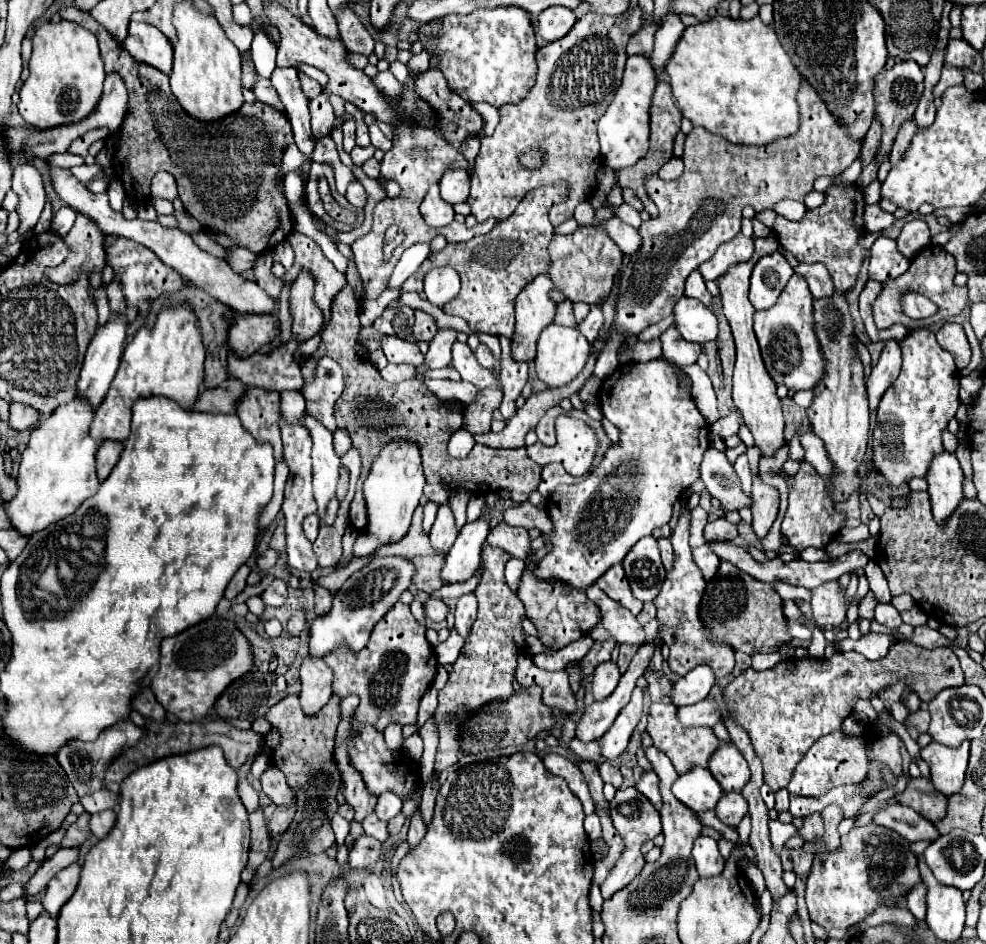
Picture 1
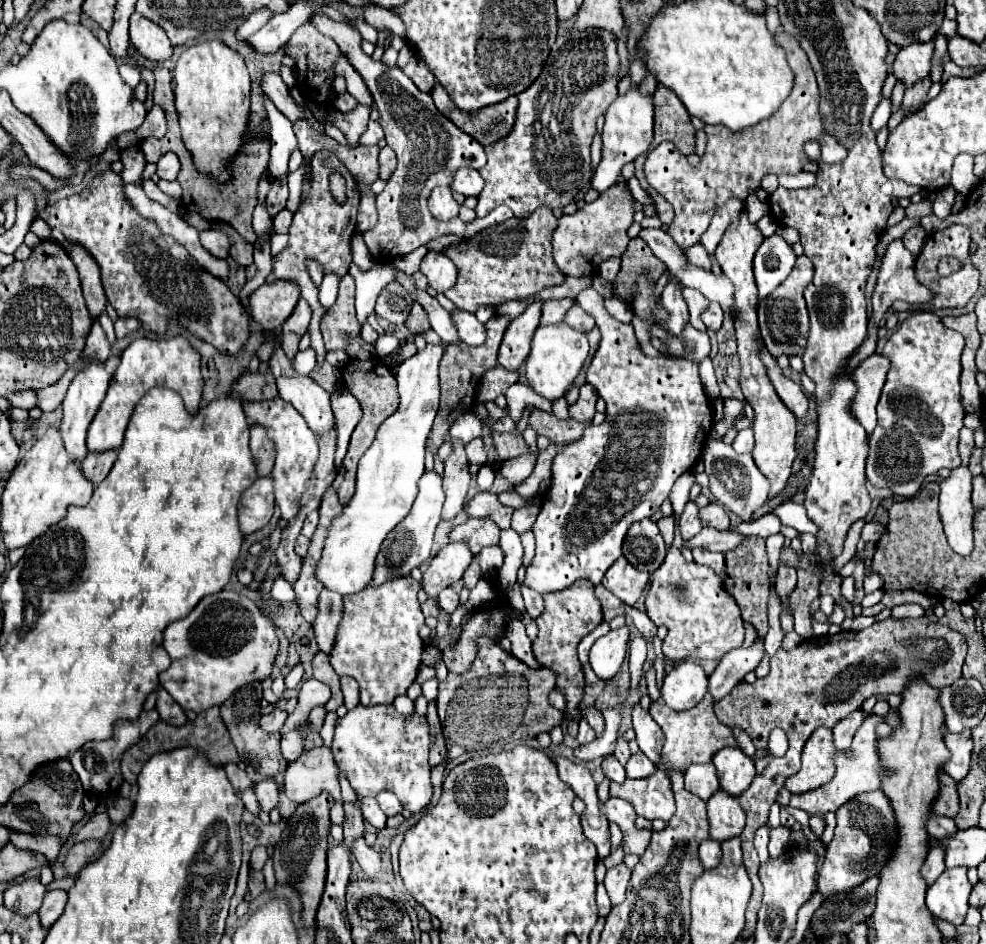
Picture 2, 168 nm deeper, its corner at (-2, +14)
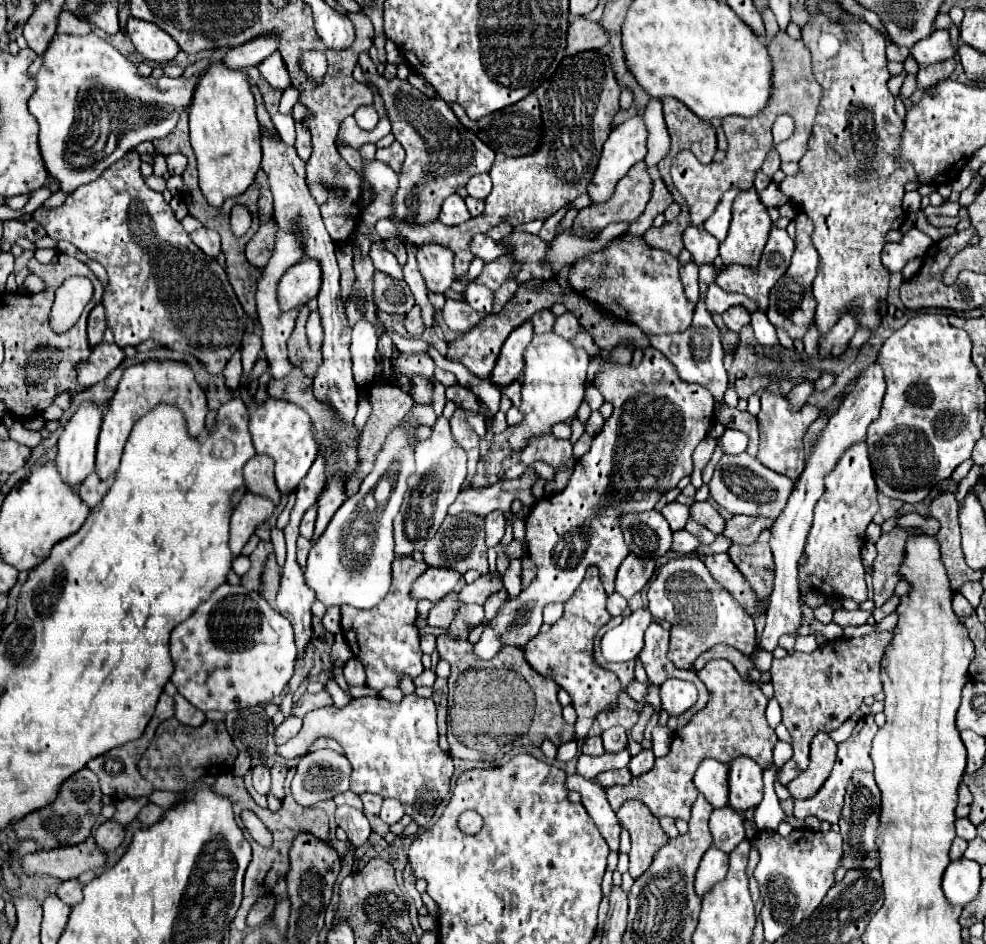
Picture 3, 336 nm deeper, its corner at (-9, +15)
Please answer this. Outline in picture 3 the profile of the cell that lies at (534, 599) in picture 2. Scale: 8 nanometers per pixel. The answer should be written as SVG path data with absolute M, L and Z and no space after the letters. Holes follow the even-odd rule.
M548 604L548 608L544 608L544 622L546 624L554 624L558 618L562 616L562 604Z

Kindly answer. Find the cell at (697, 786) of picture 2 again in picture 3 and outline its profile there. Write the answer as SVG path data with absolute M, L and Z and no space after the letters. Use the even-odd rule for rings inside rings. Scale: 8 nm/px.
M704 760L694 776L696 788L706 796L714 808L728 804L728 766L718 760Z

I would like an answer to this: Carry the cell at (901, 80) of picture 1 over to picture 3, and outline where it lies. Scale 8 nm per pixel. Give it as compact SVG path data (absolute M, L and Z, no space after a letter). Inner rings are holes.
M934 30L932 36L916 42L912 48L912 58L920 66L938 64L940 60L948 60L952 56L954 56L954 48L950 44L948 30Z

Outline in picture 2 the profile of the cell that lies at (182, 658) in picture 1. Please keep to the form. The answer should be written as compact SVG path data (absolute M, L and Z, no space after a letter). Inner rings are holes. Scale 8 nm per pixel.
M219 591L203 597L197 607L179 621L167 625L163 633L163 647L171 657L171 667L159 675L161 687L185 709L185 711L207 711L209 707L221 705L231 697L233 691L251 685L255 681L265 681L273 673L275 657L279 655L279 637L275 625L263 611L245 595L235 591Z

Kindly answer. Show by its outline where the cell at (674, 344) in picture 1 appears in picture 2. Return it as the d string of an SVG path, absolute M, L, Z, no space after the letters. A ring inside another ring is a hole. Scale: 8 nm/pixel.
M675 277L669 279L667 287L663 289L661 299L663 299L665 311L669 313L669 321L663 323L663 329L669 335L679 335L681 329L685 327L685 323L689 321L689 309L687 309L687 303L683 299L681 285L679 285L679 281Z

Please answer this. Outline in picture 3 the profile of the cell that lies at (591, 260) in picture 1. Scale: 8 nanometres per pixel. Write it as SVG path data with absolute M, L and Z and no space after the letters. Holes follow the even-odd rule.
M638 162L634 168L630 168L630 172L616 184L614 194L604 202L604 204L592 204L588 208L582 208L570 228L570 232L582 240L590 240L592 236L596 236L598 232L602 232L608 224L612 222L628 222L632 224L634 220L638 220L638 216L644 212L648 200L650 200L650 192L652 192L652 180L646 172L646 164Z

